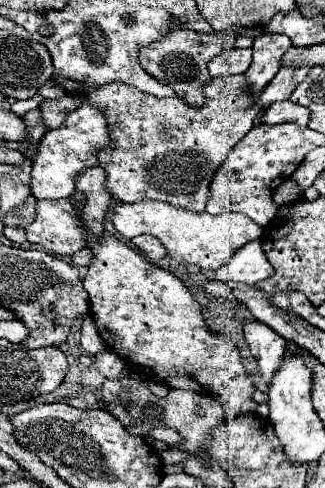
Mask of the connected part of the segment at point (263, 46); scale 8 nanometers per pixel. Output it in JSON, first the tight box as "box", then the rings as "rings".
{"box":[244,34,292,94],"rings":[[[260,34],[254,40],[254,60],[244,74],[254,94],[260,94],[260,90],[264,90],[264,86],[272,80],[280,68],[280,58],[288,52],[290,46],[292,42],[284,34]]]}

